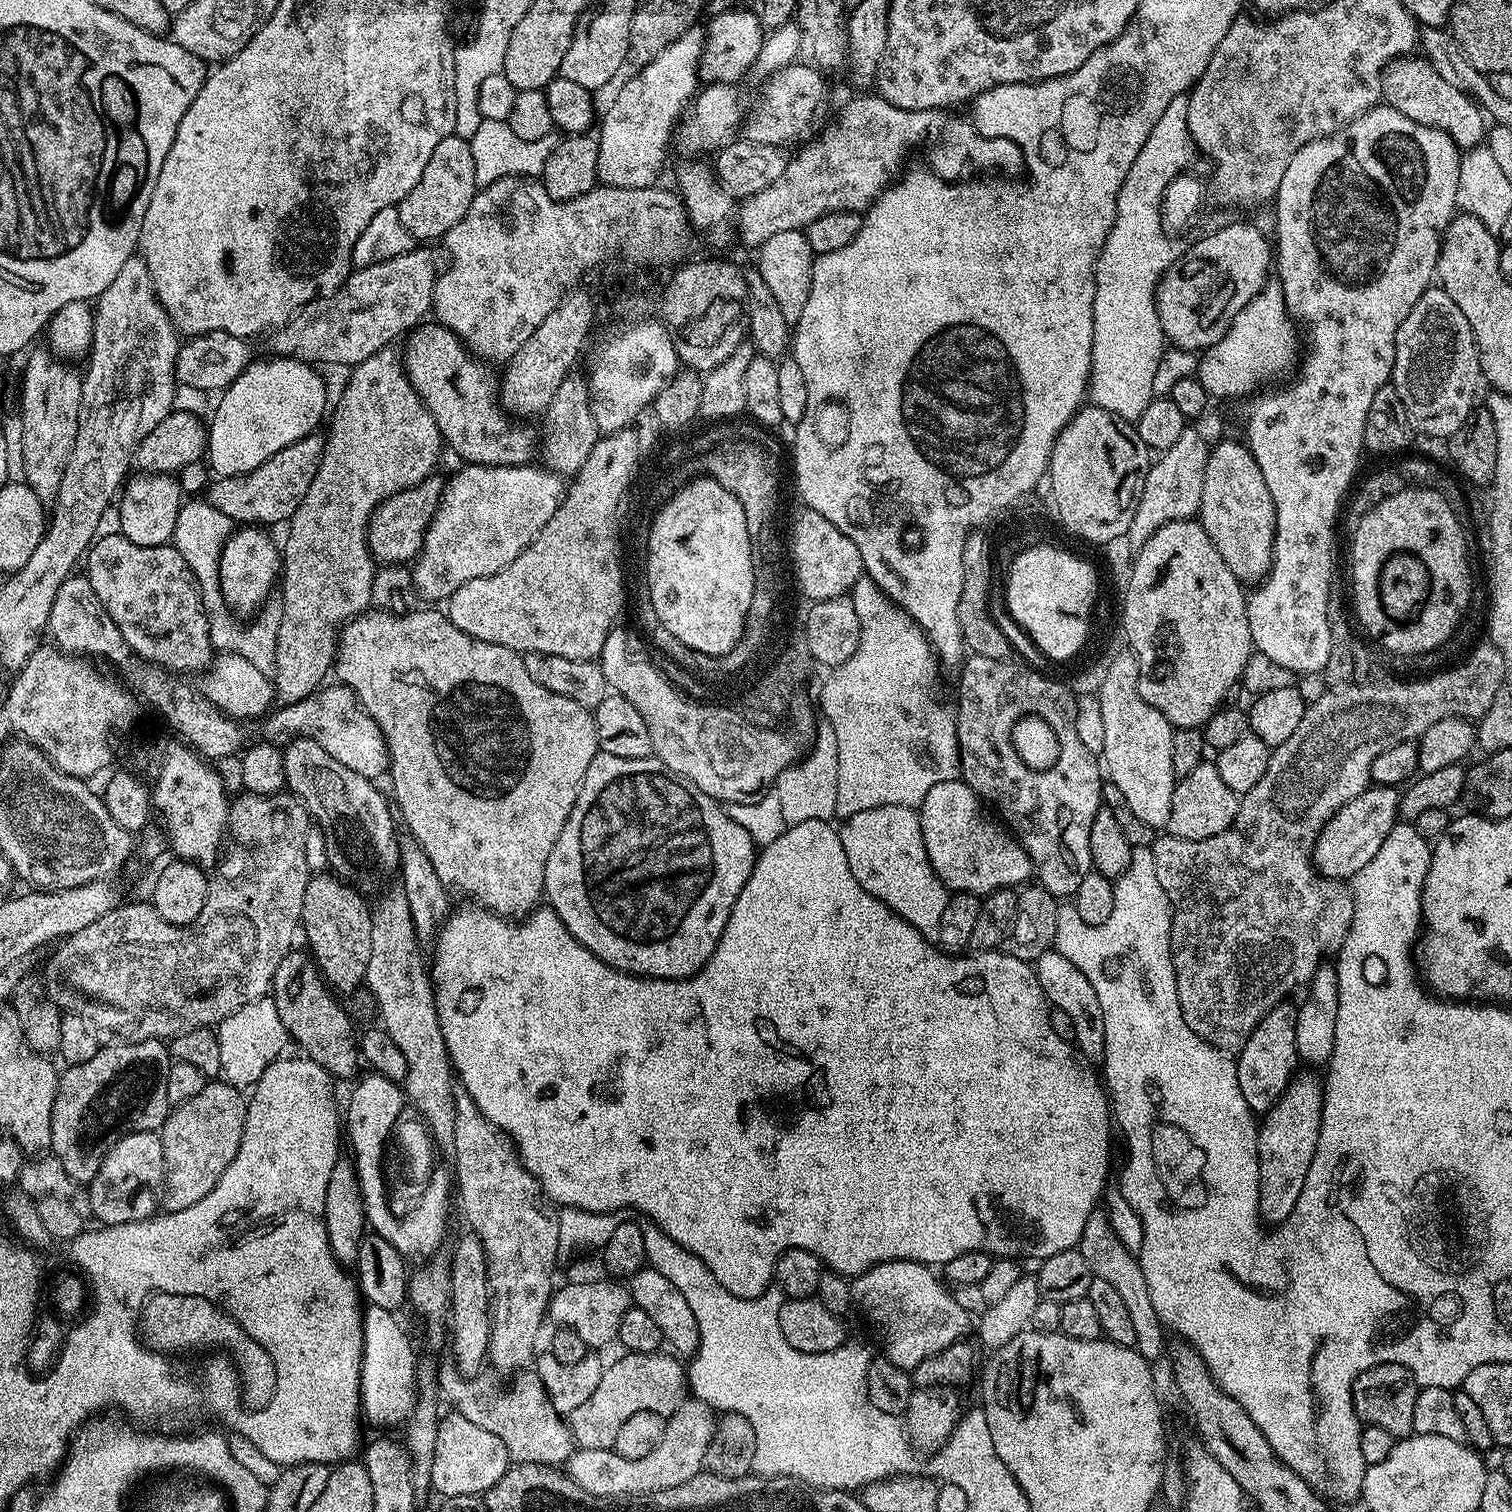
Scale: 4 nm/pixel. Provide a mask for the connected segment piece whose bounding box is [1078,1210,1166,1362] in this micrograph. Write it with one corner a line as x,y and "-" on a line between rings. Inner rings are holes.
1100,1210
1093,1212
1092,1217
1086,1222
1086,1230
1082,1230
1078,1251
1082,1258
1086,1258
1086,1262
1090,1262
1090,1270
1095,1279
1110,1282
1110,1286
1118,1290
1118,1295
1122,1297
1134,1325
1136,1351
1142,1354
1144,1360
1156,1362
1156,1359
1159,1356
1161,1359
1166,1352
1166,1339
1164,1340
1166,1329
1154,1310
1154,1302
1150,1302
1150,1290
1146,1290
1146,1278
1142,1275
1139,1259
1133,1253
1132,1256
1128,1253
1127,1246
1120,1241
1119,1234
1112,1229
1111,1222
1102,1212

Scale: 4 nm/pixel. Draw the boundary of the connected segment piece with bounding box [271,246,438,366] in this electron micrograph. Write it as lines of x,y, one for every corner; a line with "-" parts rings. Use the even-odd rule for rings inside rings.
416,246
411,252
390,258
390,262
355,269
342,287
304,305
288,323
271,333
273,353
293,356
313,366
355,366
396,342
392,340
399,341
432,312
438,267
435,254
428,248

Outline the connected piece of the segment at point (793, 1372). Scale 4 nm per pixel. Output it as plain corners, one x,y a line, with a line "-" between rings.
647,1218
641,1219
639,1226
642,1230
642,1238
646,1241
648,1264
654,1270
658,1270
658,1274
666,1274
666,1278
670,1278
670,1282
674,1282
674,1286
678,1286
678,1290
682,1290
682,1298
686,1298
686,1303
690,1305
690,1310
694,1310
694,1320
698,1322
700,1345
695,1354
690,1357
690,1363
686,1368
687,1387
695,1399
711,1404
713,1409
719,1410
721,1413
737,1412
738,1414
742,1414
750,1422
750,1426
754,1426
756,1445
754,1446
752,1472
755,1475
769,1478
773,1476
789,1476
792,1480
800,1480
803,1484
811,1484
814,1488
825,1490
863,1490
869,1486
875,1486
881,1482
887,1482
899,1477
901,1474
912,1474
917,1471
916,1456
918,1457
918,1452
917,1449
910,1446
908,1430
903,1419
894,1414
886,1414
886,1410
878,1410
878,1406
874,1406
874,1402
870,1402
870,1394
866,1386
870,1353
862,1345
845,1342
832,1352
803,1352
802,1350
794,1350
794,1346
790,1346
790,1342
786,1342
786,1338
778,1326
780,1307
784,1305
786,1299
784,1293
779,1288
775,1286
769,1287
767,1292
762,1293
762,1295
753,1300
749,1300
746,1296
730,1294
730,1290
726,1290
720,1285
718,1278
714,1278
714,1274
710,1274
710,1270
704,1265
702,1258
698,1258
694,1254
690,1254
682,1246
678,1246
678,1242
670,1239
651,1220

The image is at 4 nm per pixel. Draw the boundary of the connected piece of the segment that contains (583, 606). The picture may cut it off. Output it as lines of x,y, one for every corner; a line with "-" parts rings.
624,428
621,432
612,430
607,434
601,435
596,441
594,450
590,450
590,458
586,458
586,462
582,462
582,466
577,470
576,475
571,477
564,494
563,502
558,506
558,510
554,510
554,518
550,518
550,522
546,522
546,526
542,526
542,530
536,535
534,542
530,542
530,546
526,546
526,550
522,550
518,554
518,558
514,558
514,562
510,562
510,566
498,570
498,574
474,578
470,582
458,586
458,590
454,590
454,594
448,597
446,601
446,615
450,623
458,626
458,630
470,634
476,640
494,642
498,646
506,646
510,650
521,654
537,652
543,656
574,658
575,660
596,660
600,655
602,646
606,642
606,638
612,633
612,629
617,627
619,620
616,619
619,618
620,611
624,608
623,570
625,569
622,567
620,561
615,558
613,541
618,537
618,513
625,503
626,497
629,494
629,488
641,464
640,436
636,433
636,430

